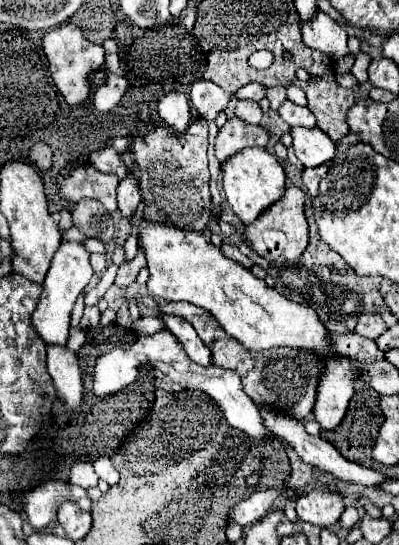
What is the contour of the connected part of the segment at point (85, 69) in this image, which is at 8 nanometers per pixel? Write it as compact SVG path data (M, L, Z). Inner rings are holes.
M62 24L54 30L50 30L44 38L42 38L42 50L48 58L48 70L54 78L54 84L58 88L58 92L64 96L64 100L68 102L68 106L76 108L80 104L86 104L90 98L90 74L98 72L104 68L106 64L106 52L102 46L92 44L84 38L82 28L78 28L76 24ZM92 66L100 66L98 70L92 70Z

